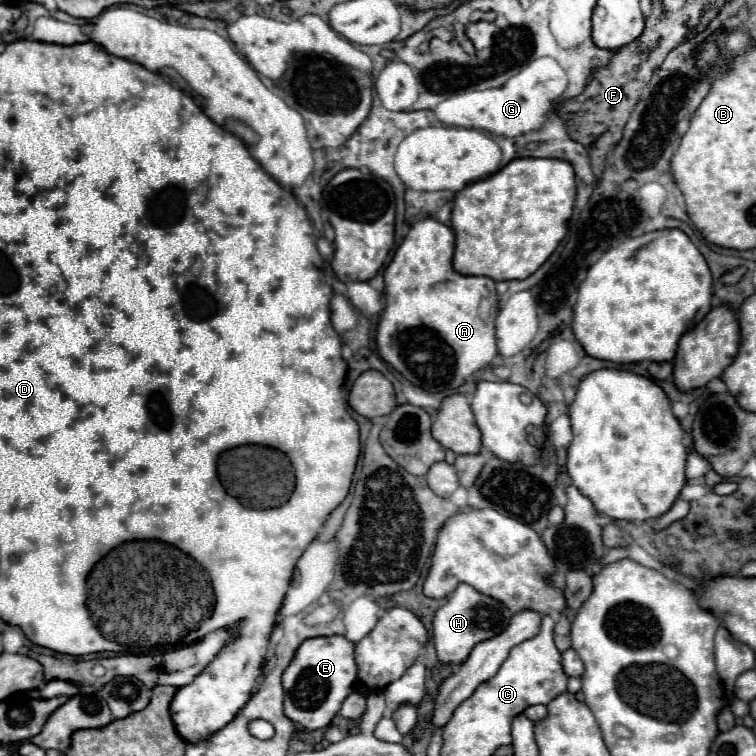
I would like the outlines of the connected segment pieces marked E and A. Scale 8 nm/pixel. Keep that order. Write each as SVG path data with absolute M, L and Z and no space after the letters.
M341 635L313 637L301 643L291 665L283 673L285 715L303 729L325 729L339 713L347 695L357 685L357 665L353 659L355 645Z
M427 217L409 229L405 241L395 251L393 261L383 270L387 307L377 325L377 351L409 383L429 393L457 389L475 371L487 367L499 353L495 341L495 317L499 311L495 281L489 277L465 277L457 273L451 267L453 249L453 229Z

